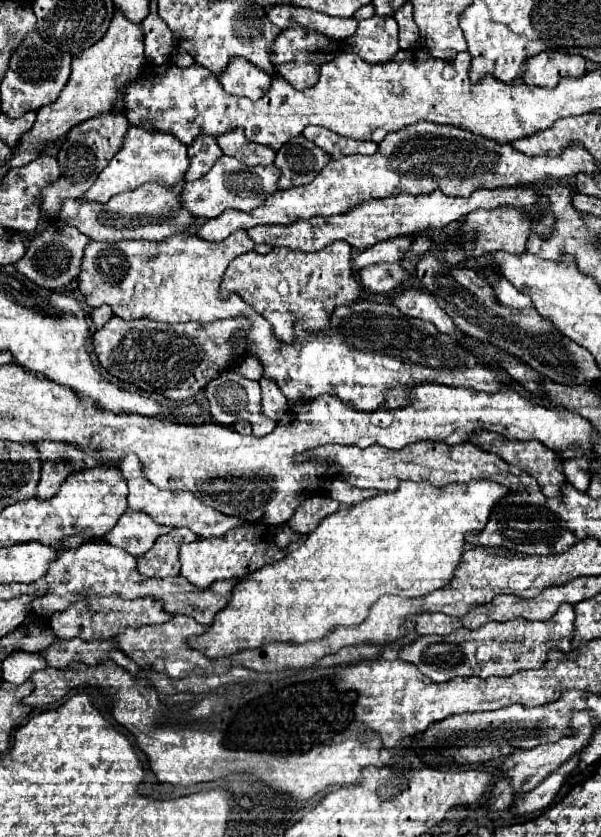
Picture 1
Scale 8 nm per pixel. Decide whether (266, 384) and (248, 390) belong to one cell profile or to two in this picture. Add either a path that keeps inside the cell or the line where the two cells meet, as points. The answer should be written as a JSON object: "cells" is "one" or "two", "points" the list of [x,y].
{"cells":"two","points":[[259,382],[262,391],[262,412],[267,417],[269,417],[269,419],[272,419],[273,421],[277,422]]}

